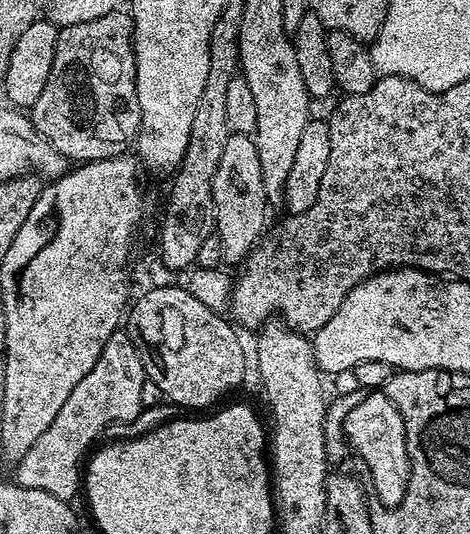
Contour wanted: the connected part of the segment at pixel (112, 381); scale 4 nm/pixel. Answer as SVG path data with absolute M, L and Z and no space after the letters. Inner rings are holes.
M128 332L113 333L103 347L103 355L99 355L99 363L95 363L95 367L91 367L91 371L79 379L79 387L75 387L75 391L67 395L67 403L59 407L55 423L51 423L51 427L47 427L47 431L35 439L31 451L24 453L16 462L16 484L47 491L59 499L72 502L73 496L76 493L78 496L82 488L83 462L94 448L93 440L116 421L133 421L137 416L142 416L139 395L146 380L141 356Z

